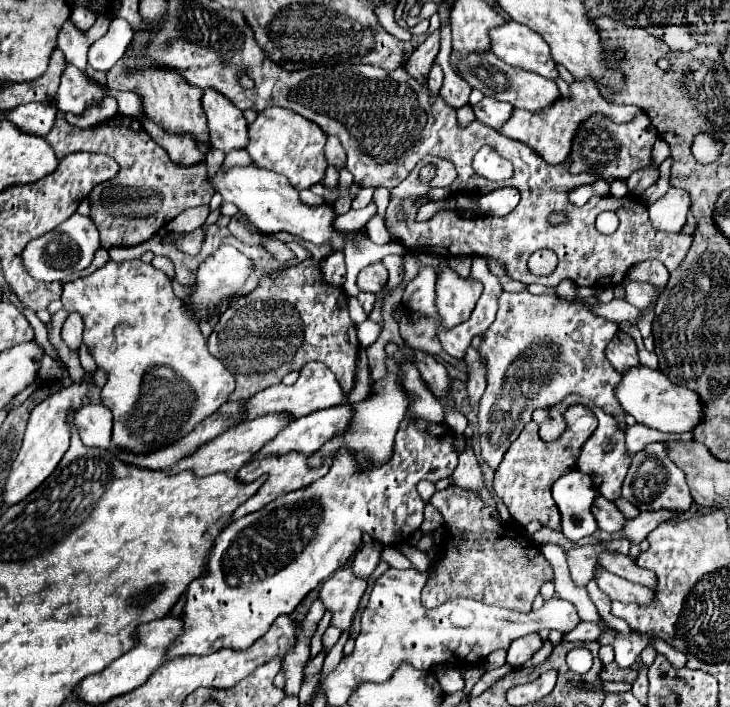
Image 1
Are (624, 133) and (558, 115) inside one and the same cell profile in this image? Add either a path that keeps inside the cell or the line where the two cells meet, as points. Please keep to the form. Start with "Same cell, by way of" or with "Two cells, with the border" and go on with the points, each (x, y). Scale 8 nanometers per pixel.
Two cells, with the border (573, 140), (579, 126), (591, 116), (602, 115), (602, 117), (619, 124), (632, 122), (636, 118)

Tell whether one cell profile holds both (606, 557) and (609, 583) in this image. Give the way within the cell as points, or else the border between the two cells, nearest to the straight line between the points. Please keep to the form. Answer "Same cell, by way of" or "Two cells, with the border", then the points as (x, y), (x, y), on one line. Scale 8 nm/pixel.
Two cells, with the border (598, 565), (625, 580), (642, 584), (654, 591)

